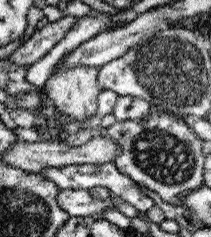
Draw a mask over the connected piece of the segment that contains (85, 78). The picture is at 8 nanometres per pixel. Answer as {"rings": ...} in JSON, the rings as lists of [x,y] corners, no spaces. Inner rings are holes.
{"rings":[[[71,52],[61,57],[44,86],[56,108],[67,115],[69,120],[89,119],[98,108],[98,95],[101,91],[98,85],[100,67],[66,67],[66,59]]]}

